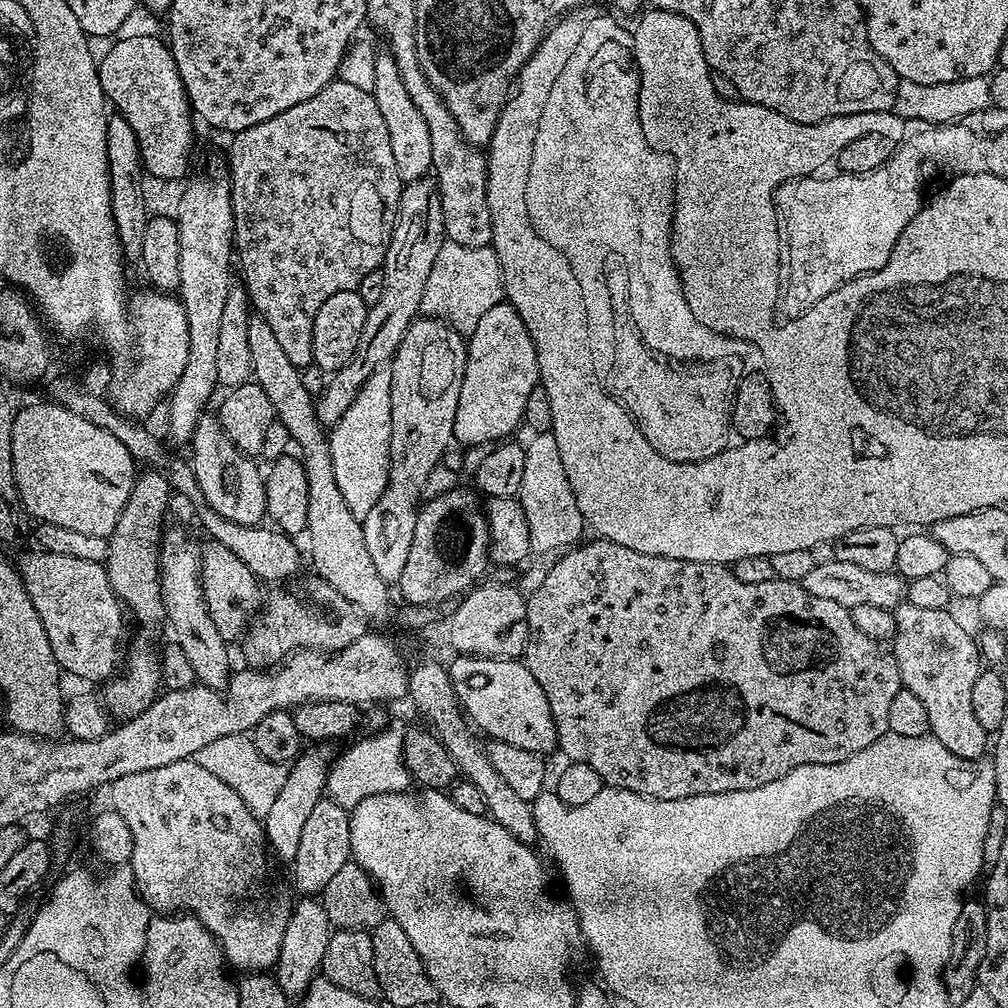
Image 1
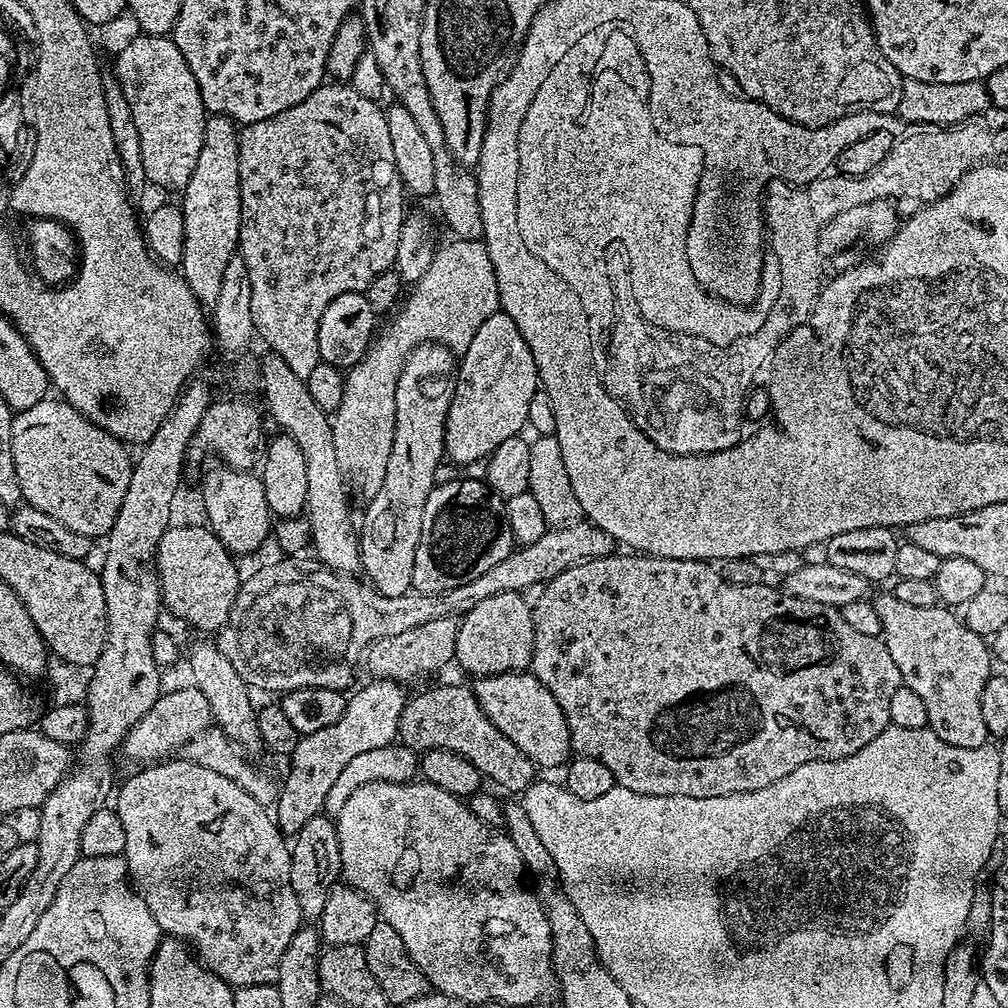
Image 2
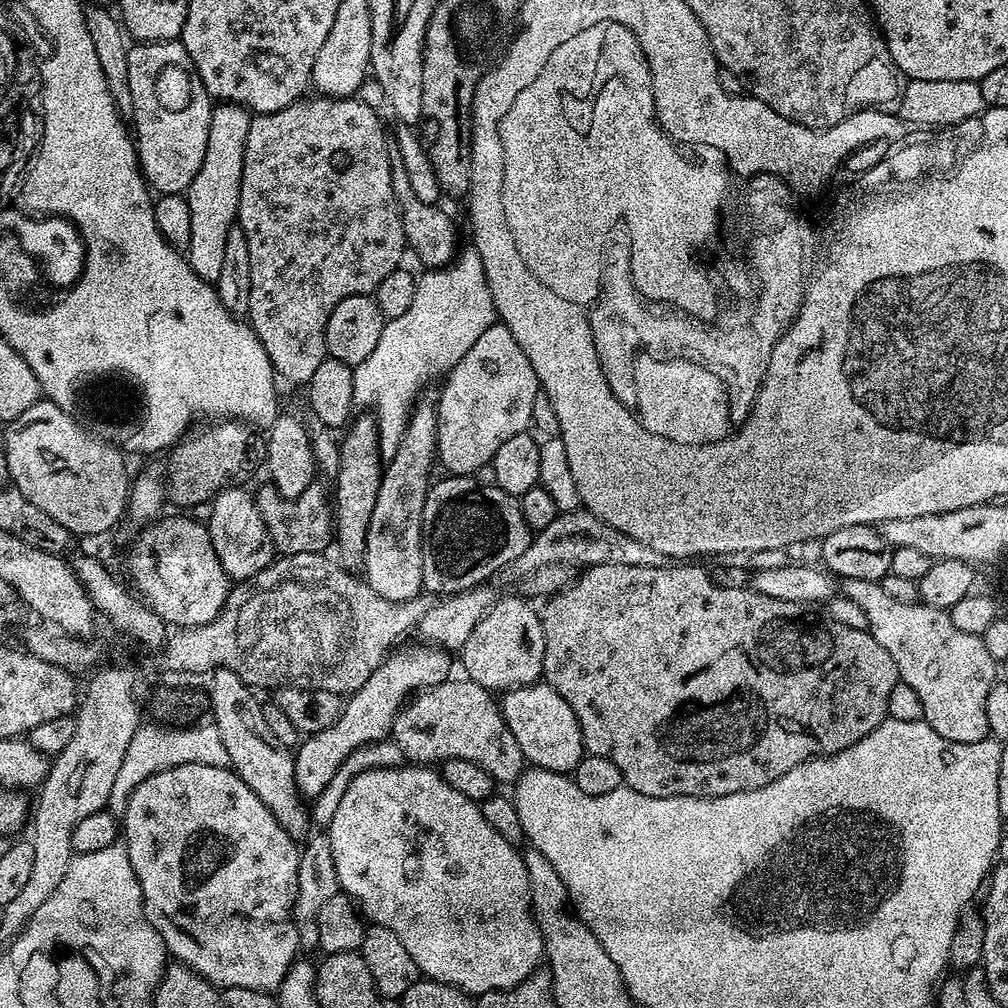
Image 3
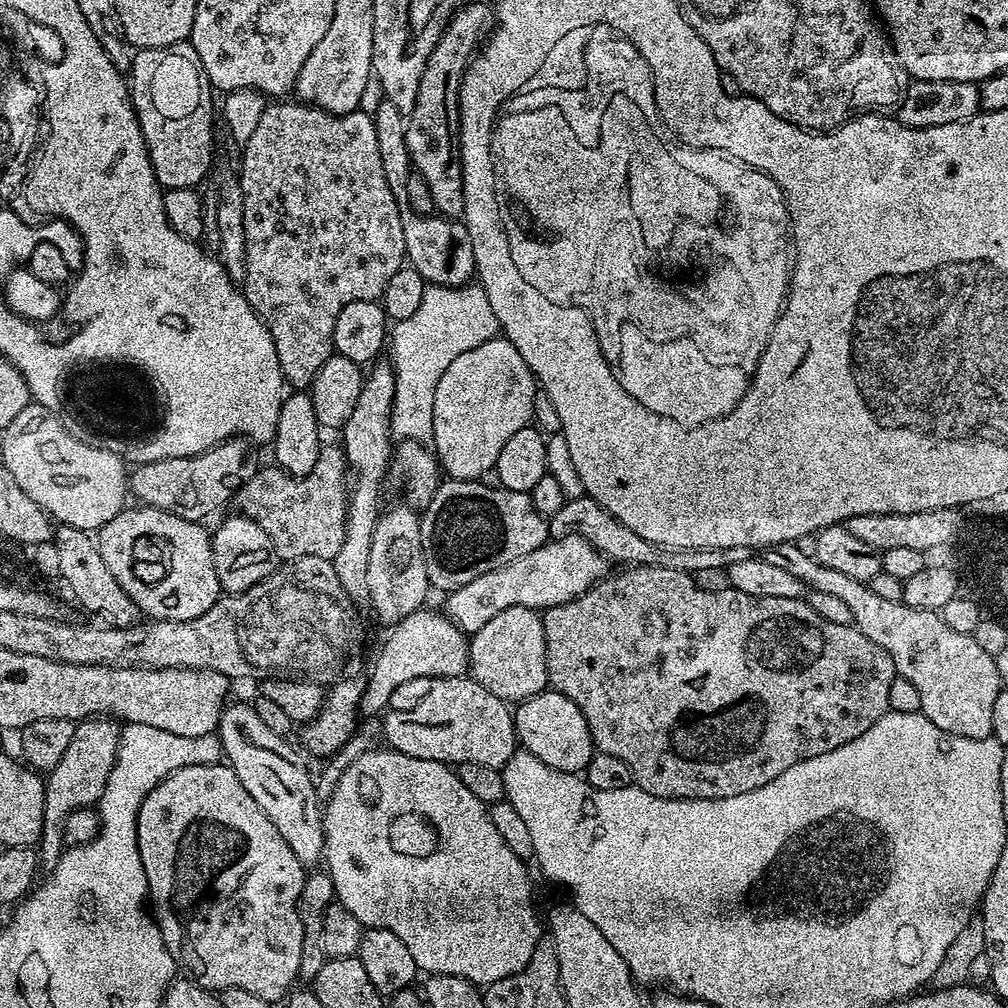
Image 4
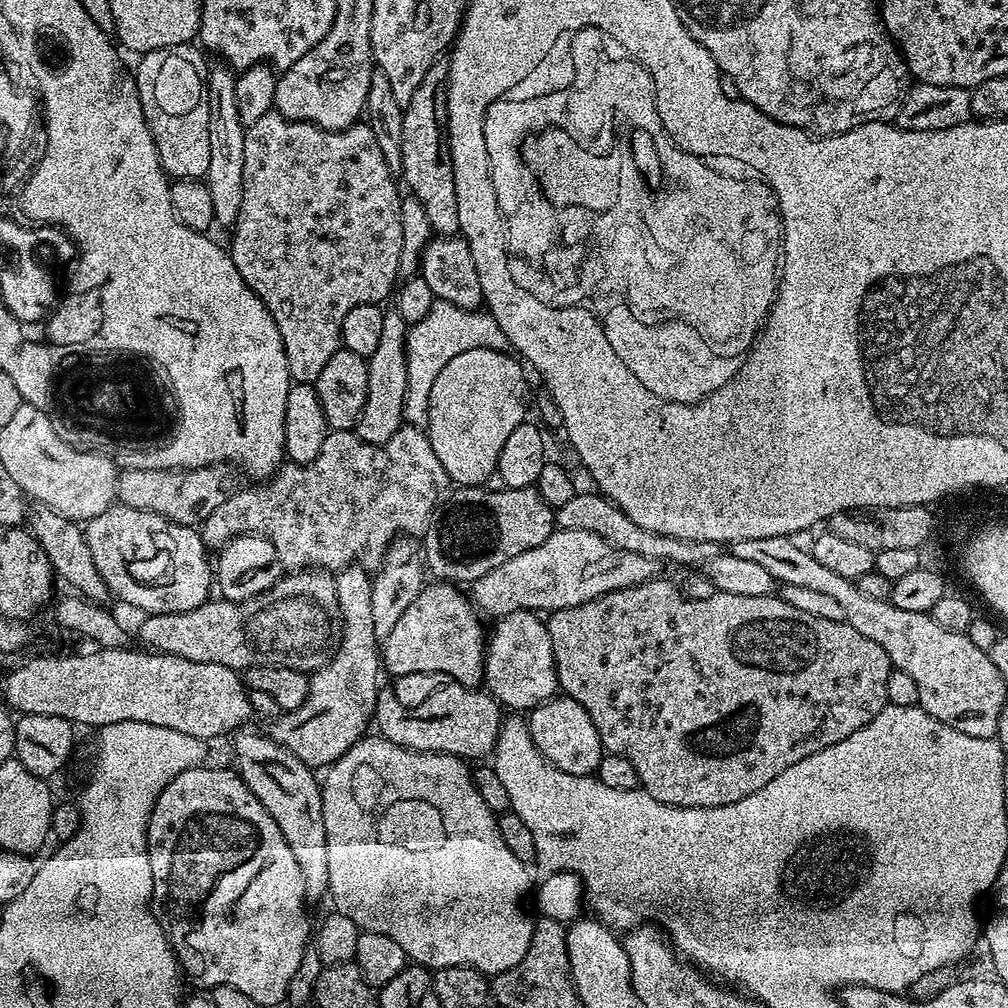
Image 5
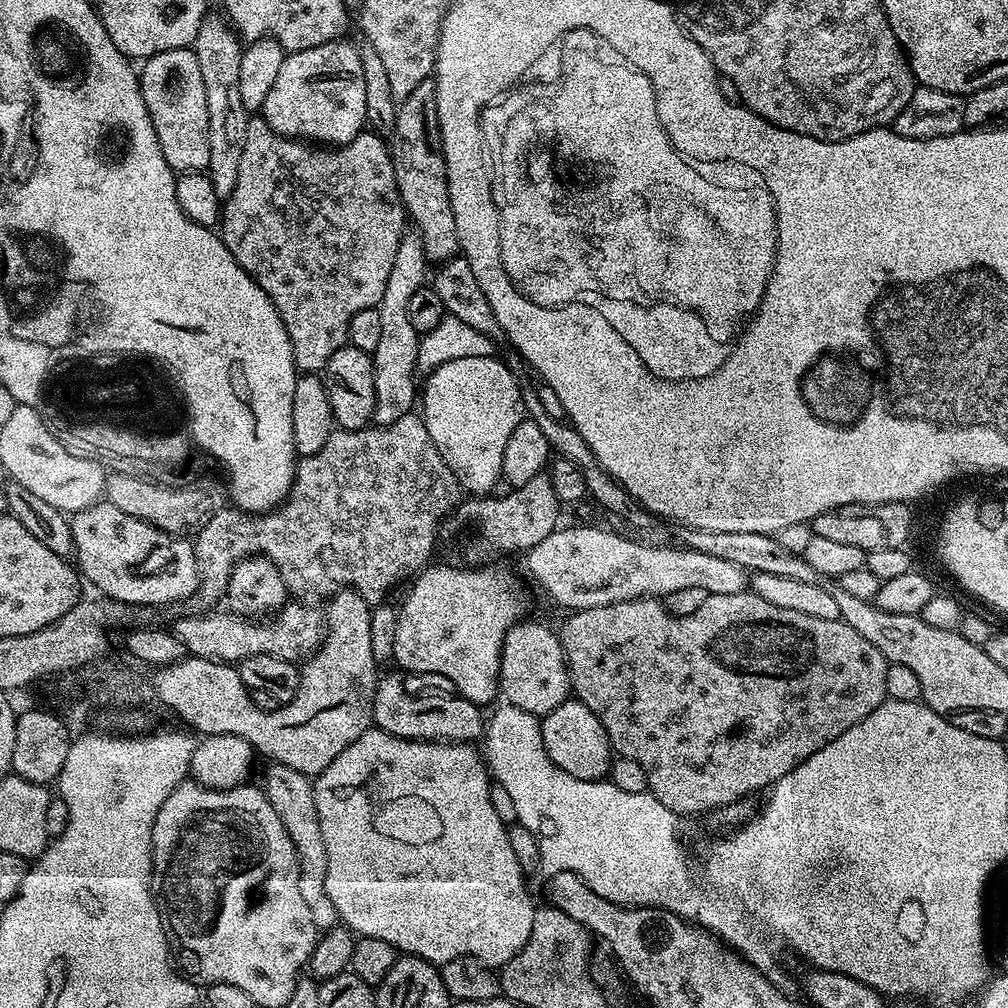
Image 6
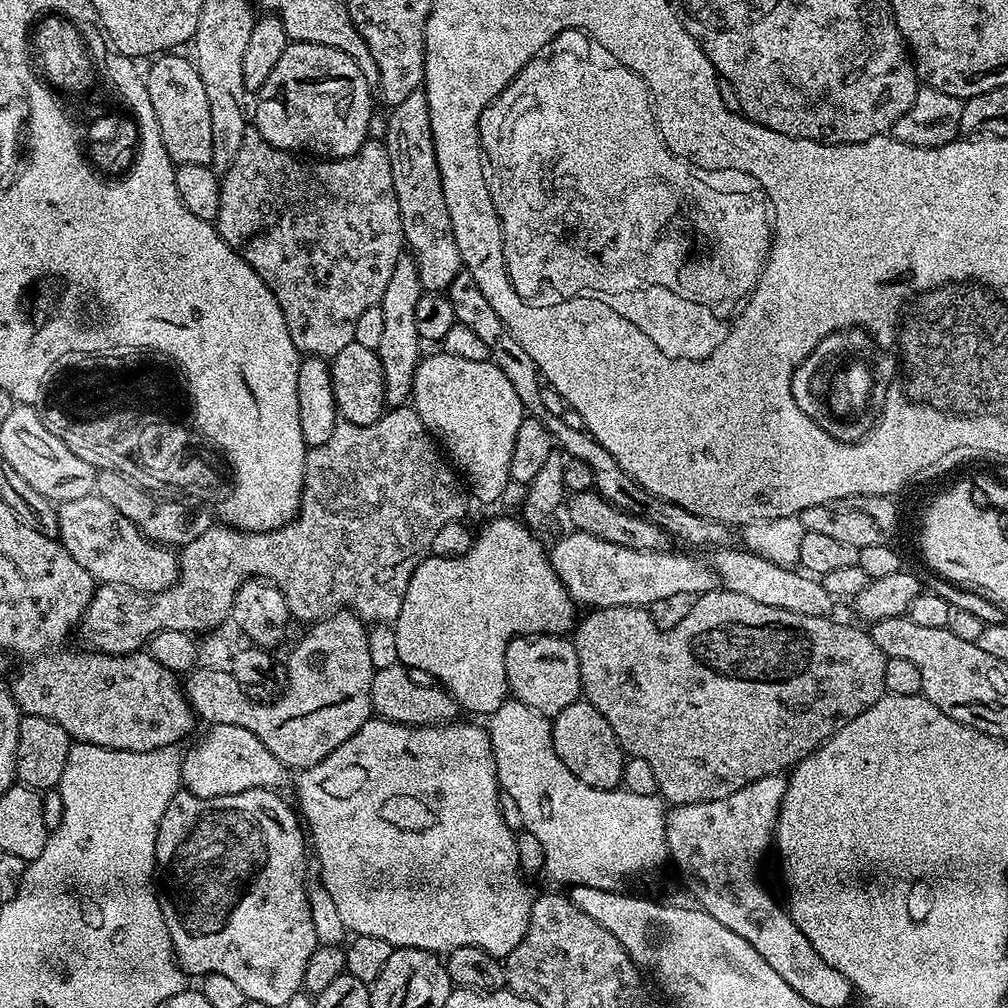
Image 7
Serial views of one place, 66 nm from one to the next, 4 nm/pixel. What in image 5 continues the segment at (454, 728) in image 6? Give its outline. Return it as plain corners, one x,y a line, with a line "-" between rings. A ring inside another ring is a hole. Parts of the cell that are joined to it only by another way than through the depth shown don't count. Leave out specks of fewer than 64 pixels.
455,682
445,685
418,701
413,708
407,708
392,692
377,691
375,731
384,739
415,752
445,752
465,762
473,762
479,756
491,757
502,723
501,705
479,687
467,688

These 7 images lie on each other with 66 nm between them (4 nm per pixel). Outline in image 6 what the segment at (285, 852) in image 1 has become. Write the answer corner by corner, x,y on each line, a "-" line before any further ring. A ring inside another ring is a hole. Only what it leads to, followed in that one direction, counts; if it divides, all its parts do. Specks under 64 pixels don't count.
433,563
411,581
412,589
409,590
404,605
399,605
398,608
398,630
394,634
391,659
397,660
408,672
433,672
436,676
445,676
456,687
453,689
465,700
487,706
492,699
497,699
502,646
510,629
521,623
524,596
516,589
515,578
504,568
471,568
447,563

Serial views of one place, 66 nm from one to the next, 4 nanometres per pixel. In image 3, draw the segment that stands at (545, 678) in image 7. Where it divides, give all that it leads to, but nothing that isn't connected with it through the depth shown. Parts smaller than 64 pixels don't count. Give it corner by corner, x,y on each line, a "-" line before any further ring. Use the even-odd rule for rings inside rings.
501,595
474,626
462,649
467,679
496,694
535,684
544,675
544,635
539,611
520,596

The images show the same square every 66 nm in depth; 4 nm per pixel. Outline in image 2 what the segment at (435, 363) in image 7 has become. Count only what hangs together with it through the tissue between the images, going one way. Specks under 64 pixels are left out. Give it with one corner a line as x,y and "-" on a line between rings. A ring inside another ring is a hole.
503,310
490,314
482,326
478,326
478,334
474,334
474,342
459,357
456,369
456,389
450,402
450,414
446,414
446,438
444,450
449,461
456,464
476,464
487,461
492,451
506,438
514,438
525,431
530,410
530,398
538,390
540,375
534,366
534,354
530,354
530,346
526,346
526,338
518,334
518,326
514,326
514,318
510,318

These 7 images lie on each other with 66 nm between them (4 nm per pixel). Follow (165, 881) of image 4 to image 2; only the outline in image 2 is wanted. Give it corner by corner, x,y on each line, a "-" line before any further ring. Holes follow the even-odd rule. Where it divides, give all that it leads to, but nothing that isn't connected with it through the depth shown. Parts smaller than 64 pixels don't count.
168,758
141,768
144,769
134,773
121,788
119,785
114,796
114,807
118,818
122,818
122,827
126,833
126,850
123,857
128,863
128,875
140,899
148,907
150,914
154,914
154,922
158,922
161,933
187,942
200,963
206,965
215,976
232,985
233,989
273,983
276,971
280,969
282,954
286,954
286,946
290,946
290,938
294,938
294,934
302,926
298,898
294,898
294,890
290,886
292,849
285,833
276,825
273,813
265,805
250,798
250,794
246,794
246,790
242,790
238,782
230,782
230,778
224,777
223,774
214,774
214,770
206,770
206,766
198,766
193,760

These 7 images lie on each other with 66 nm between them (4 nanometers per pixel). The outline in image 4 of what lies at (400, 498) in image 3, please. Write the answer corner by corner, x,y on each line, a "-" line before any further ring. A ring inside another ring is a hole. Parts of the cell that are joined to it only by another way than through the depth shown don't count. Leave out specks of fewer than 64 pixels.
411,506
392,508
377,519
376,529
372,532
370,554
366,566
370,598
368,604
376,611
376,616
385,626
402,622
410,614
425,607
424,600
430,593
426,558
420,537
420,516

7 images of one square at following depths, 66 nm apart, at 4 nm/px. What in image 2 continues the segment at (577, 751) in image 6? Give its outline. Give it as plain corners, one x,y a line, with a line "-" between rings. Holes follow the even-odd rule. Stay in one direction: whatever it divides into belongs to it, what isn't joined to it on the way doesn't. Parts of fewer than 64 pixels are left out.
531,671
503,672
493,676
481,676
475,683
474,691
486,718
490,718
490,722
494,722
494,726
498,726
498,730
502,730
506,734
506,738
510,738
510,742
514,742
514,746
518,746
518,750
522,750
522,754
526,754
526,758
530,758
537,769
556,768
559,764
560,767
567,765
573,755
573,750
570,742
570,730
566,726
562,706
558,706
558,702
554,702
554,694
550,694
550,690
546,690
546,686
542,686
542,682
538,682
538,678
532,675

